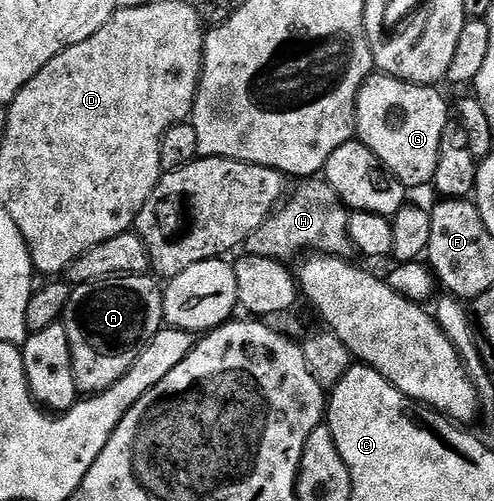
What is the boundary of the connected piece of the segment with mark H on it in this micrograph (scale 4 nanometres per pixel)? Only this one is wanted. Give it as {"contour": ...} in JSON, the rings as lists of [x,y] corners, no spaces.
{"contour":[[[306,179],[299,185],[302,186],[294,194],[291,192],[271,213],[270,218],[249,237],[244,246],[245,252],[252,257],[275,257],[283,263],[289,262],[289,257],[307,251],[311,254],[326,253],[329,257],[349,258],[355,252],[348,235],[351,210],[347,209],[340,195],[336,195],[334,188],[325,179]]]}

